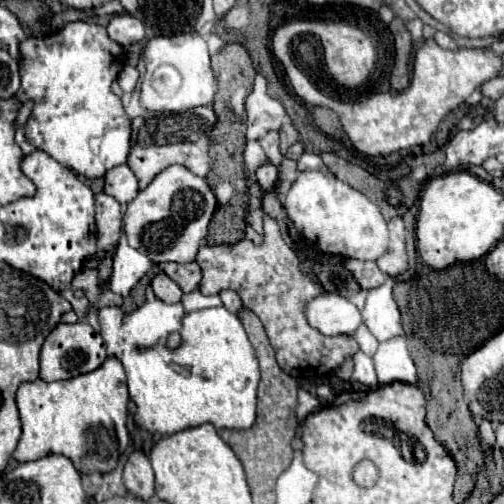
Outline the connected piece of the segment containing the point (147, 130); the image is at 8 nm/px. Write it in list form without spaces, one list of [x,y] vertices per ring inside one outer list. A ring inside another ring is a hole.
[[[198,106],[186,112],[178,112],[178,114],[148,112],[144,116],[134,118],[128,166],[136,174],[140,190],[146,188],[154,180],[156,174],[160,174],[164,168],[172,164],[182,164],[196,176],[206,178],[210,170],[208,144],[210,144],[210,132],[214,124],[216,124],[216,114],[212,106]]]

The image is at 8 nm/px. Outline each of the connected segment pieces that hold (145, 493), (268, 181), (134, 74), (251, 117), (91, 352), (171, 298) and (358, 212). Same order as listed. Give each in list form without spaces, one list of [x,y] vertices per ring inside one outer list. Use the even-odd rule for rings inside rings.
[[[144,452],[130,454],[126,466],[124,466],[124,486],[128,494],[150,502],[154,492],[154,470],[150,466],[150,458]]]
[[[268,162],[266,166],[262,166],[262,168],[256,172],[256,176],[258,176],[258,184],[260,184],[264,190],[270,190],[270,188],[274,186],[276,178],[278,178],[278,172],[276,172],[276,168]]]
[[[124,66],[122,68],[122,72],[118,74],[118,84],[120,84],[120,88],[122,88],[122,92],[132,92],[134,90],[134,86],[136,86],[136,82],[138,82],[138,70],[134,68],[134,66]]]
[[[262,74],[256,76],[254,90],[246,98],[246,114],[248,114],[248,120],[246,120],[248,140],[260,140],[270,130],[278,130],[286,118],[284,106],[276,98],[268,96],[266,80]]]
[[[84,322],[58,324],[44,340],[44,346],[40,352],[40,378],[46,382],[74,378],[78,374],[96,370],[106,360],[106,356],[108,356],[106,344],[90,324],[84,324]]]
[[[158,274],[158,276],[152,280],[152,288],[154,288],[154,294],[156,294],[160,300],[168,302],[168,304],[180,302],[180,298],[182,298],[180,286],[178,286],[174,280],[170,280],[166,274]]]
[[[318,170],[298,174],[286,198],[286,214],[302,234],[316,234],[316,246],[324,254],[376,260],[388,248],[388,226],[380,208],[362,192],[340,180],[330,180]]]

